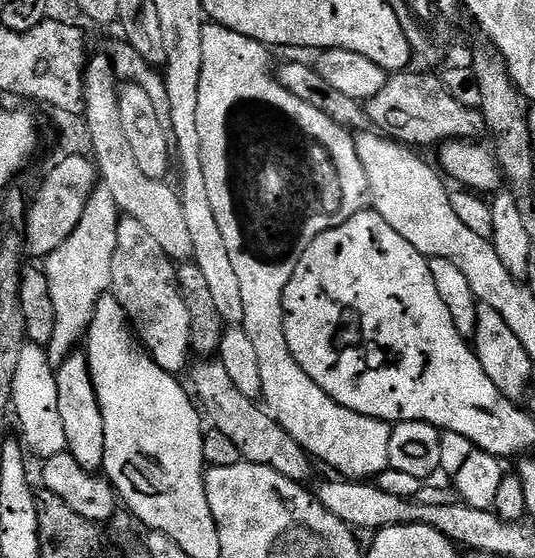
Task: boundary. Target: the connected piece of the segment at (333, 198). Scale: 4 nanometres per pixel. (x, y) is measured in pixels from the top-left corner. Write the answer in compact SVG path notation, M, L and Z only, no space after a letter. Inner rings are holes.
M210 21L210 22L209 22L209 23L208 23L208 24L206 24L206 25L205 25L205 27L204 27L204 28L203 28L203 72L202 72L202 73L201 73L201 79L200 79L200 80L199 80L199 148L200 148L200 149L201 149L201 159L202 159L202 160L203 160L203 177L204 177L204 179L206 179L206 180L207 180L207 197L208 197L208 198L210 198L210 200L211 200L211 209L212 209L212 210L213 210L213 211L215 211L215 220L219 220L219 232L223 232L223 240L224 240L224 241L225 241L225 243L226 243L226 244L227 244L227 253L228 253L228 255L230 255L230 256L231 256L231 265L233 265L233 266L234 266L234 268L235 268L235 273L236 273L236 275L237 275L237 278L238 278L238 279L239 279L239 285L240 285L240 288L241 288L241 290L242 290L242 291L243 291L243 312L244 312L244 313L245 313L245 315L244 315L244 316L243 316L243 320L242 320L242 321L241 321L241 326L242 326L242 327L243 327L243 329L244 329L244 332L245 332L245 335L246 335L246 336L248 336L248 338L250 338L250 339L251 339L251 344L255 344L255 353L256 353L256 354L257 354L257 355L259 355L259 380L260 380L260 381L261 381L261 393L260 393L260 397L261 397L261 398L262 398L262 399L264 399L264 398L265 398L265 402L264 402L264 401L263 401L263 406L264 406L264 409L266 409L266 410L268 410L268 412L269 412L269 414L270 414L270 415L271 415L271 416L272 416L272 418L273 418L273 419L275 419L275 420L276 420L276 421L277 421L277 422L278 422L278 423L279 423L279 424L280 424L280 425L281 425L281 427L283 427L283 429L284 429L284 430L285 430L285 431L287 431L287 433L288 433L288 434L290 434L290 436L292 436L292 437L293 437L293 438L294 438L294 440L295 440L295 441L297 441L297 443L299 443L299 445L301 445L301 446L302 446L302 447L303 447L303 449L304 449L304 450L305 450L305 452L306 452L306 454L308 454L308 455L310 455L310 456L312 456L312 457L313 457L313 458L314 458L314 459L316 459L316 461L317 461L317 462L318 462L318 463L320 463L320 462L319 462L319 461L321 461L321 462L326 462L326 464L327 464L327 465L329 465L329 466L334 466L334 468L335 468L335 469L337 469L337 470L338 470L338 472L339 472L339 473L341 473L341 474L338 474L338 475L340 475L340 477L341 477L341 478L342 478L342 479L345 479L345 480L373 480L373 479L376 479L376 478L377 478L377 477L378 477L378 475L381 475L381 474L382 474L382 473L384 473L384 471L385 471L385 470L387 470L387 469L389 469L389 461L388 461L388 460L387 460L387 444L388 444L388 443L389 443L389 431L390 431L390 429L391 429L391 426L390 426L390 423L388 423L388 422L380 422L380 421L379 421L379 420L378 420L378 419L377 419L377 418L368 418L368 417L367 417L367 416L363 416L363 415L362 415L362 414L360 414L360 413L359 413L359 412L351 412L351 408L343 408L343 404L339 404L339 403L338 403L338 402L337 402L337 401L336 401L336 400L334 400L334 398L332 398L332 397L331 397L331 396L327 396L327 392L323 392L323 388L319 388L319 384L315 384L315 380L311 380L311 376L307 376L307 372L303 372L303 368L299 368L299 364L298 364L298 363L297 363L297 362L296 362L296 361L295 361L295 360L294 360L294 358L293 358L293 357L292 357L292 356L291 356L291 348L287 348L287 340L286 340L286 339L285 339L285 317L284 317L284 316L283 316L283 292L284 292L284 291L285 291L285 289L286 289L286 288L287 288L287 284L291 284L291 276L292 276L292 275L293 275L293 273L295 273L295 264L299 264L299 256L303 256L303 252L307 252L307 248L308 248L308 247L309 247L309 245L310 245L310 244L311 244L311 240L315 240L315 236L319 236L319 235L320 235L320 234L322 234L322 233L323 233L323 232L327 232L327 231L328 231L328 230L330 230L330 229L331 229L331 228L335 228L335 227L336 227L336 226L338 226L338 225L339 225L339 224L343 224L343 223L344 223L344 222L346 222L346 221L347 221L347 220L351 220L351 216L355 216L355 215L356 215L356 214L357 214L357 213L359 213L359 211L360 211L360 210L364 210L364 209L366 209L366 206L367 206L367 199L368 199L368 198L369 198L369 185L368 185L368 184L367 184L367 176L366 176L366 175L365 175L365 173L364 173L364 172L363 172L363 164L359 164L359 156L358 156L358 155L357 155L357 144L356 144L356 141L355 141L355 138L354 138L354 135L353 135L353 134L352 134L352 133L350 133L350 131L348 131L348 130L346 130L346 129L345 129L345 127L344 127L344 126L340 126L340 125L339 125L339 124L335 124L335 120L331 120L331 119L330 119L330 118L328 118L328 117L327 117L327 116L323 116L323 112L319 112L319 108L311 108L311 104L303 104L303 100L299 100L299 96L291 96L291 92L287 92L287 90L286 90L286 89L285 89L285 88L283 88L283 87L282 87L282 86L281 86L281 85L279 85L279 84L278 84L278 83L277 83L277 81L275 81L275 78L274 78L274 75L273 75L273 74L272 74L272 73L271 73L271 66L270 66L270 70L269 70L269 54L271 54L271 50L270 50L270 47L267 47L267 46L265 46L265 45L264 45L264 44L262 44L262 43L261 43L261 42L256 42L256 41L255 41L255 39L254 39L254 38L248 38L248 37L247 37L247 36L243 36L243 35L242 35L242 34L240 34L240 33L239 33L239 32L235 32L235 31L234 31L234 30L232 30L232 29L231 29L231 28L227 28L227 27L226 27L226 26L220 26L220 24L218 24L218 22L215 22L215 21Z

